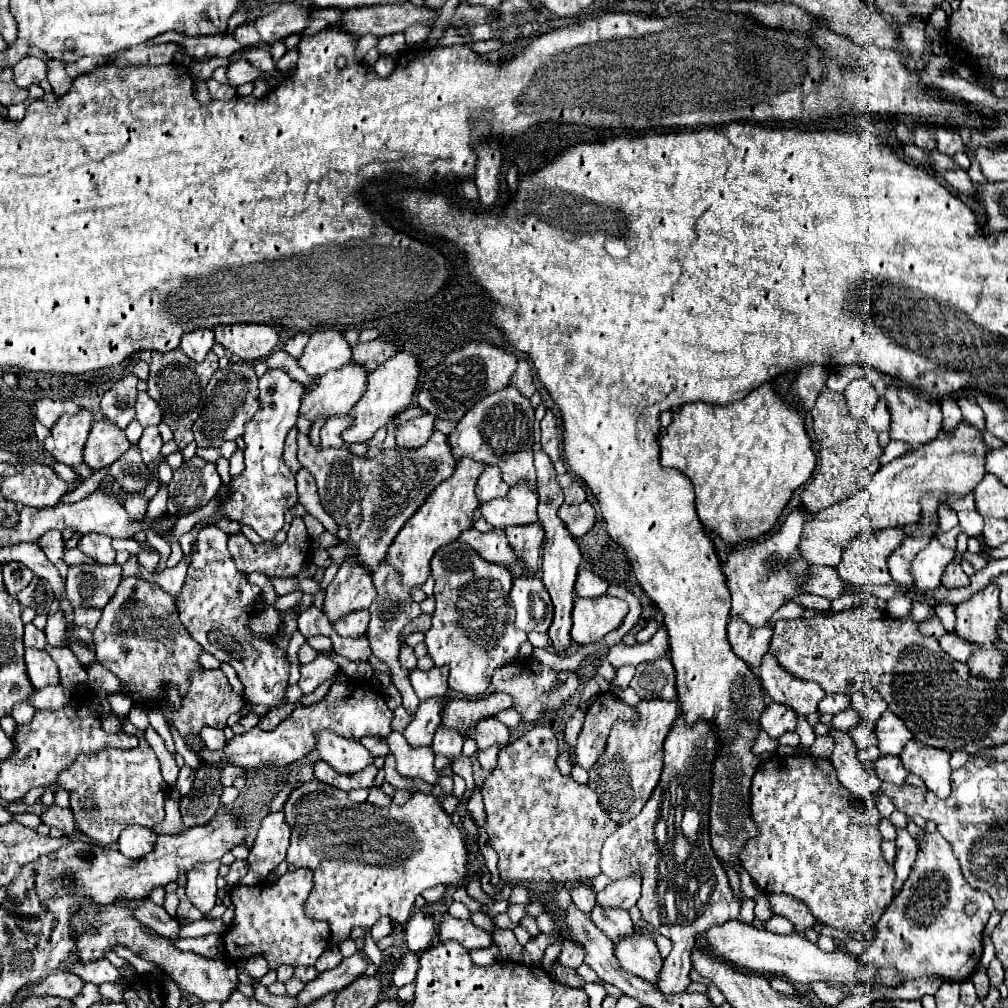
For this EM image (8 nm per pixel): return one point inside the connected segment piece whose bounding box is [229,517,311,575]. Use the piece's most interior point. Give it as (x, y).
(289, 557)

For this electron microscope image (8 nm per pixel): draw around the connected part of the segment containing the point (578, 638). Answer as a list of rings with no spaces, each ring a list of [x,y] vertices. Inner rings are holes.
[[[601,595],[601,597],[589,597],[589,599],[575,599],[573,607],[573,629],[571,639],[579,645],[597,643],[603,639],[609,631],[617,629],[629,607],[623,599]]]

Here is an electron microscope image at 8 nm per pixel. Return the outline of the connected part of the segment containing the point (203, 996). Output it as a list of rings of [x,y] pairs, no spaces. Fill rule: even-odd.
[[[83,901],[85,905],[81,911],[73,913],[71,917],[71,929],[73,929],[73,941],[75,941],[75,955],[79,963],[95,961],[105,957],[109,951],[113,951],[113,945],[123,945],[131,949],[137,957],[151,961],[159,965],[169,979],[173,979],[181,991],[195,993],[201,1001],[225,1001],[225,997],[231,995],[231,991],[237,987],[237,969],[229,957],[217,957],[209,959],[191,951],[179,951],[171,939],[165,939],[141,921],[135,919],[135,911],[129,901],[119,901],[113,905],[97,905],[95,901]]]

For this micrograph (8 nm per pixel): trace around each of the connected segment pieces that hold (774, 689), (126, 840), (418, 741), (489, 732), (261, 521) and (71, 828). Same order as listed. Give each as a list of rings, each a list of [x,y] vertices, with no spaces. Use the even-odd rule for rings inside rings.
[[[765,655],[761,661],[759,677],[763,681],[765,691],[775,703],[791,707],[801,717],[817,713],[817,703],[825,697],[821,685],[813,681],[801,681],[785,673],[785,669],[781,669],[777,661],[773,661],[773,657],[769,655]]]
[[[131,825],[129,829],[125,829],[117,841],[119,851],[129,857],[129,859],[141,859],[145,853],[149,853],[155,847],[157,841],[157,833],[149,827],[141,827],[141,825]]]
[[[445,697],[443,699],[425,699],[419,703],[415,719],[403,731],[409,745],[413,745],[413,747],[431,745],[433,735],[435,735],[437,727],[441,725],[441,713],[443,713],[445,705],[447,705]]]
[[[489,717],[489,719],[479,721],[477,727],[469,733],[469,737],[477,741],[479,749],[487,749],[491,745],[505,747],[509,743],[509,729],[501,721]]]
[[[267,369],[259,379],[259,411],[245,425],[245,471],[241,477],[231,479],[233,495],[219,509],[227,519],[235,519],[255,529],[263,541],[273,541],[277,531],[281,531],[285,511],[297,503],[295,475],[287,469],[281,459],[283,443],[289,429],[297,423],[301,399],[305,397],[305,387],[289,377],[285,369]]]
[[[57,805],[49,807],[47,813],[41,817],[43,823],[47,823],[49,827],[57,827],[63,831],[63,835],[79,835],[81,831],[75,827],[75,817],[71,809],[61,809]]]

